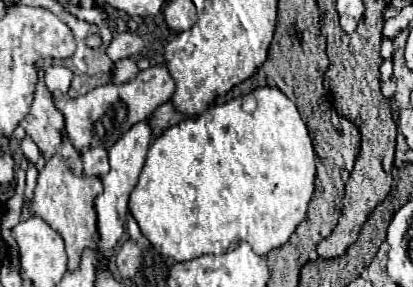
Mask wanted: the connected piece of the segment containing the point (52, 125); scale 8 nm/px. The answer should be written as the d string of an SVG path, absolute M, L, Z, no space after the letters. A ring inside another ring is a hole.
M36 62L38 70L38 84L34 92L34 100L30 106L28 116L22 120L22 126L26 128L26 134L36 142L44 158L48 160L50 156L62 154L66 164L70 164L72 172L76 175L83 173L82 162L80 162L80 152L72 146L70 138L62 132L64 130L64 118L60 118L60 110L54 104L54 98L50 90L44 84L44 74L42 74L44 62Z

